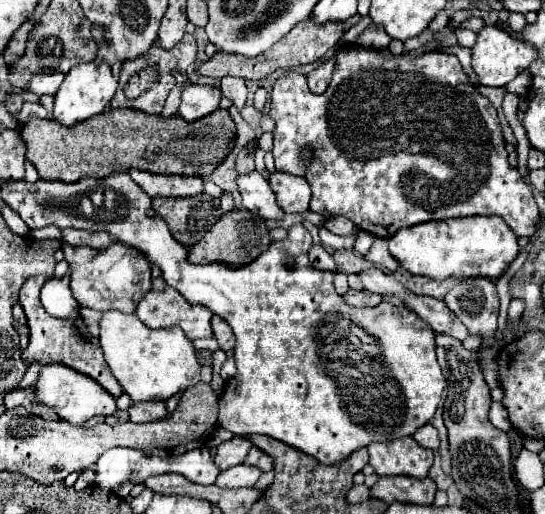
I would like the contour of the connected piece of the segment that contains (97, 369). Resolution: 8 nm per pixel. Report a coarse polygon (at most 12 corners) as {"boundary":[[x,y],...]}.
{"boundary":[[49,275],[21,287],[31,339],[27,365],[61,363],[81,371],[113,397],[111,375],[99,341],[81,315],[49,315],[39,291]]}

